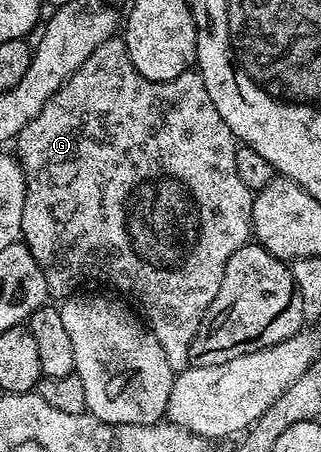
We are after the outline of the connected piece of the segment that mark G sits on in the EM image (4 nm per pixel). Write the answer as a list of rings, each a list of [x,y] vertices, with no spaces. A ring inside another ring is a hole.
[[[115,36],[104,40],[104,44],[100,44],[100,48],[96,48],[88,60],[84,60],[84,64],[80,64],[80,68],[76,68],[74,75],[68,79],[62,87],[56,91],[53,96],[46,101],[44,108],[40,108],[40,112],[32,120],[28,120],[28,124],[24,124],[24,128],[19,132],[16,139],[16,157],[22,163],[22,171],[24,172],[24,180],[26,181],[26,195],[24,196],[24,216],[22,217],[22,237],[21,241],[26,243],[26,247],[32,252],[32,256],[36,256],[36,262],[40,264],[40,272],[44,272],[44,280],[48,284],[51,295],[58,300],[65,300],[71,294],[81,291],[86,281],[94,282],[99,278],[102,282],[107,282],[110,286],[115,286],[117,293],[122,296],[131,294],[138,301],[137,309],[140,311],[141,317],[144,319],[150,331],[156,336],[156,340],[160,340],[160,348],[164,348],[164,356],[168,356],[168,364],[176,372],[181,372],[191,365],[190,349],[194,343],[195,336],[200,333],[204,319],[206,317],[206,309],[212,304],[212,300],[216,296],[216,292],[220,288],[220,280],[224,276],[224,268],[228,264],[228,260],[232,256],[232,252],[239,250],[241,246],[247,245],[252,231],[250,229],[250,217],[252,216],[252,204],[254,203],[255,191],[248,188],[248,184],[244,184],[244,180],[240,180],[240,175],[236,172],[236,152],[240,145],[235,138],[232,128],[228,128],[228,124],[224,124],[224,116],[220,116],[220,112],[216,112],[216,104],[212,104],[212,96],[208,96],[208,88],[204,88],[204,80],[202,75],[197,72],[187,72],[176,76],[176,80],[168,80],[167,82],[153,82],[144,76],[140,76],[140,72],[136,72],[136,68],[132,64],[132,60],[128,56],[128,48],[126,47],[125,37]]]

